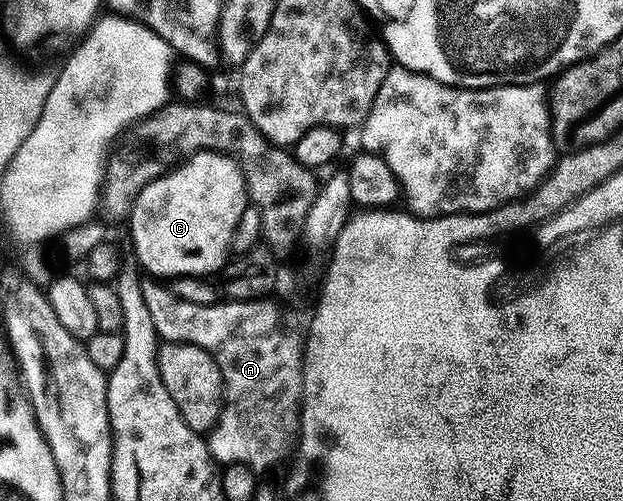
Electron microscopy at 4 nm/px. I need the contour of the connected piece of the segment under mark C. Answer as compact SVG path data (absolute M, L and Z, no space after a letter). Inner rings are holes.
M197 153L194 157L188 157L176 169L170 169L159 179L147 183L143 191L139 191L132 211L127 215L129 233L133 236L132 252L138 266L157 279L220 274L231 257L235 227L239 227L243 211L250 205L245 177L236 160L228 153Z

